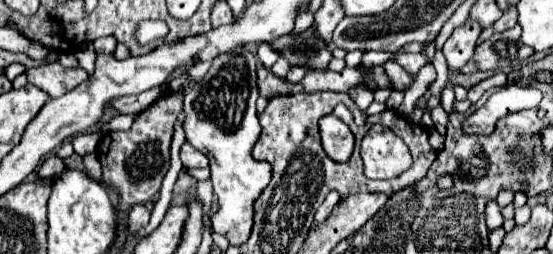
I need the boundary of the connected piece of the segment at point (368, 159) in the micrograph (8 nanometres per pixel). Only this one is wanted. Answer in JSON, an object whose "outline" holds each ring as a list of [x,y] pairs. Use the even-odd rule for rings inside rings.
{"outline":[[[373,125],[361,142],[364,173],[368,179],[393,179],[413,165],[409,147],[391,129]]]}

